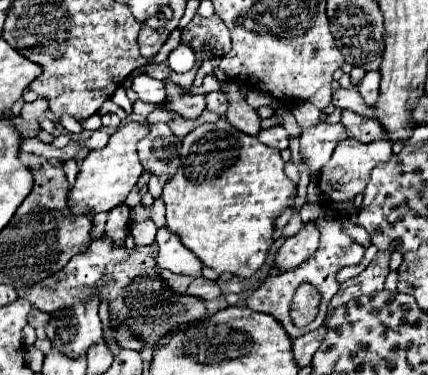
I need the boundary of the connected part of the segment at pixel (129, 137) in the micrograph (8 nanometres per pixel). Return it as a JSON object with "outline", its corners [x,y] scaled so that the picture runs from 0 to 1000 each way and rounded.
{"outline":[[[297,328],[297,333],[278,339],[269,360],[259,360],[245,397],[213,403],[194,424],[194,435],[185,445],[180,483],[157,525],[157,541],[161,541],[161,557],[171,563],[171,579],[194,573],[194,568],[259,563],[264,552],[273,552],[292,536],[306,499],[325,483],[325,472],[334,461],[334,445],[320,419],[320,381],[329,376],[329,365],[343,360],[343,349],[348,344],[339,339],[339,328]]]}

